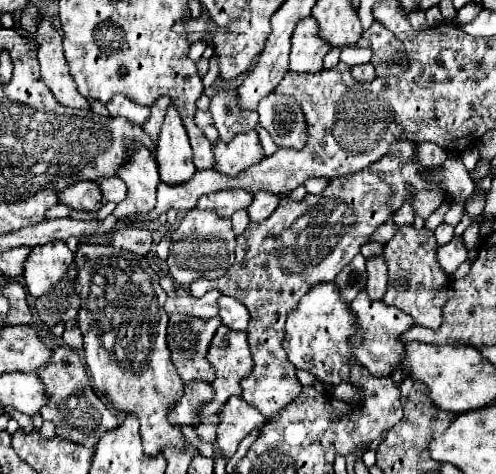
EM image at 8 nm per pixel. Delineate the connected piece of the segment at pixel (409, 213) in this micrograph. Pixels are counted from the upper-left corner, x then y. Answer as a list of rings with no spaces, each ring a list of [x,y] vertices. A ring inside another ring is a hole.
[[[411,200],[406,201],[400,211],[394,216],[394,222],[398,226],[404,226],[404,224],[412,224],[414,221],[415,215],[413,213]]]

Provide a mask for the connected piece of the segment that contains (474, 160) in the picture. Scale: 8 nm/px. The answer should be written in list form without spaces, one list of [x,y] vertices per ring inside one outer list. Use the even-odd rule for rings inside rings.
[[[472,144],[472,148],[466,148],[466,150],[462,152],[462,160],[464,160],[466,170],[468,170],[468,172],[474,172],[474,168],[476,168],[476,164],[478,164],[478,160],[480,160],[478,148],[476,148],[474,144]]]

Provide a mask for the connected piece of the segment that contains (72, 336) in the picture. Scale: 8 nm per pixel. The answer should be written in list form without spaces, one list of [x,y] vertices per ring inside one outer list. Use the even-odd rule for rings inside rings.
[[[75,326],[72,330],[64,331],[62,339],[72,349],[83,349],[83,336],[79,328]]]

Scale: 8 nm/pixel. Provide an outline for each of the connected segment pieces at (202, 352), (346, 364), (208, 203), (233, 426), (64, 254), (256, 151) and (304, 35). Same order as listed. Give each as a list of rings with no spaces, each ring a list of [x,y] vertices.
[[[182,314],[170,316],[168,346],[172,352],[172,362],[176,364],[184,384],[190,380],[214,380],[214,368],[206,362],[206,350],[218,326],[220,318],[202,320]]]
[[[314,284],[306,296],[298,302],[286,320],[284,350],[288,360],[302,370],[308,370],[316,380],[324,384],[340,384],[350,378],[350,364],[354,364],[354,354],[348,346],[348,336],[354,332],[354,314],[350,306],[338,296],[334,284]]]
[[[222,190],[200,196],[196,210],[214,210],[222,218],[230,218],[236,210],[248,208],[250,202],[252,202],[252,194],[246,190]]]
[[[232,396],[218,412],[220,422],[216,426],[216,446],[224,458],[230,458],[242,438],[252,430],[264,426],[266,418],[242,398]]]
[[[48,242],[42,246],[34,246],[24,264],[24,282],[28,292],[36,298],[46,294],[66,276],[72,262],[74,252],[68,250],[64,242]]]
[[[256,130],[238,134],[228,144],[218,140],[214,144],[214,156],[216,156],[214,168],[228,176],[236,176],[238,172],[242,172],[242,170],[250,168],[252,164],[258,164],[258,160],[266,158]]]
[[[314,16],[302,20],[292,34],[290,70],[292,72],[318,72],[322,70],[322,60],[330,52],[326,40],[318,36],[318,22]]]

